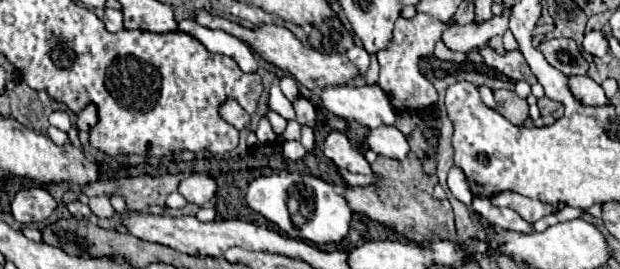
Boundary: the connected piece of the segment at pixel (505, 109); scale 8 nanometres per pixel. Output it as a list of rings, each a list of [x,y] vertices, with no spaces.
[[[495,90],[495,102],[495,110],[517,126],[521,126],[529,116],[529,104],[513,90]]]

